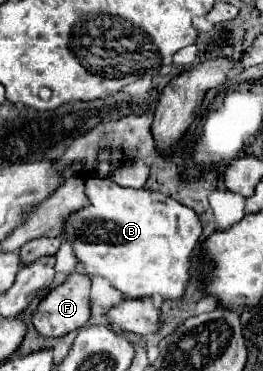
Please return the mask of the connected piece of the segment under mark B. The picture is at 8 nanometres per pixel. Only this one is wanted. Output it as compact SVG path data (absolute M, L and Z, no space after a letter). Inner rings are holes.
M88 178L86 194L90 198L90 206L86 206L86 210L78 210L78 214L74 214L70 222L66 222L66 240L72 244L78 260L86 266L84 272L88 276L100 274L114 288L118 288L124 296L130 298L144 298L156 294L172 300L182 298L192 278L196 246L202 234L202 224L196 212L160 192L122 188L110 178Z

